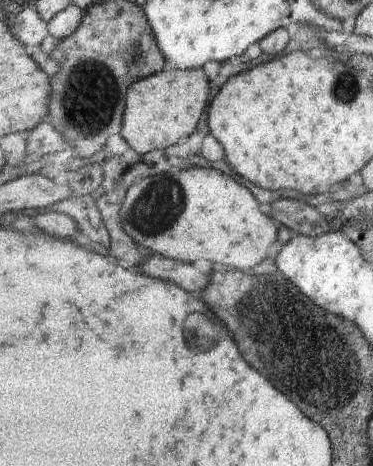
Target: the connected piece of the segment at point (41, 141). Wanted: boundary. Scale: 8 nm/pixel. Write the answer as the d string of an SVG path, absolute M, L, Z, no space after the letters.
M42 121L38 127L27 132L28 151L30 155L39 155L44 157L48 154L57 154L58 152L67 151L70 148L68 141L60 131L56 131L52 124Z

